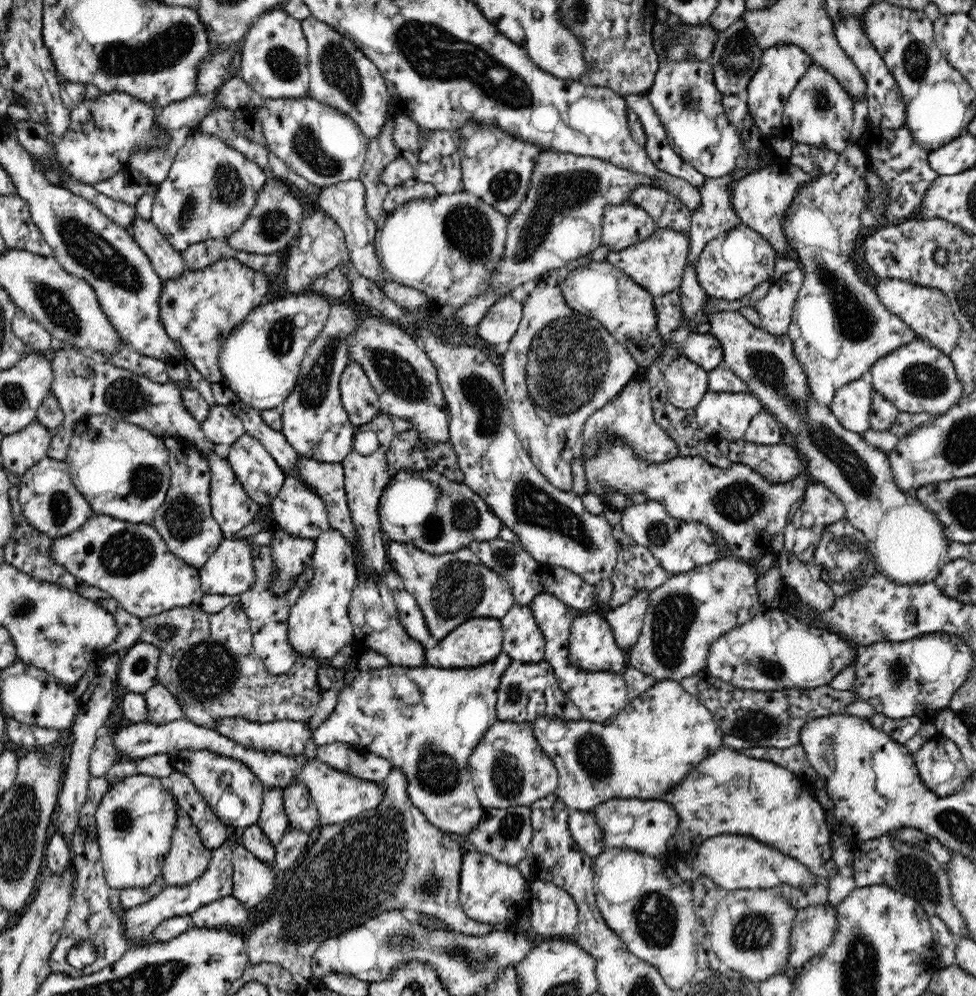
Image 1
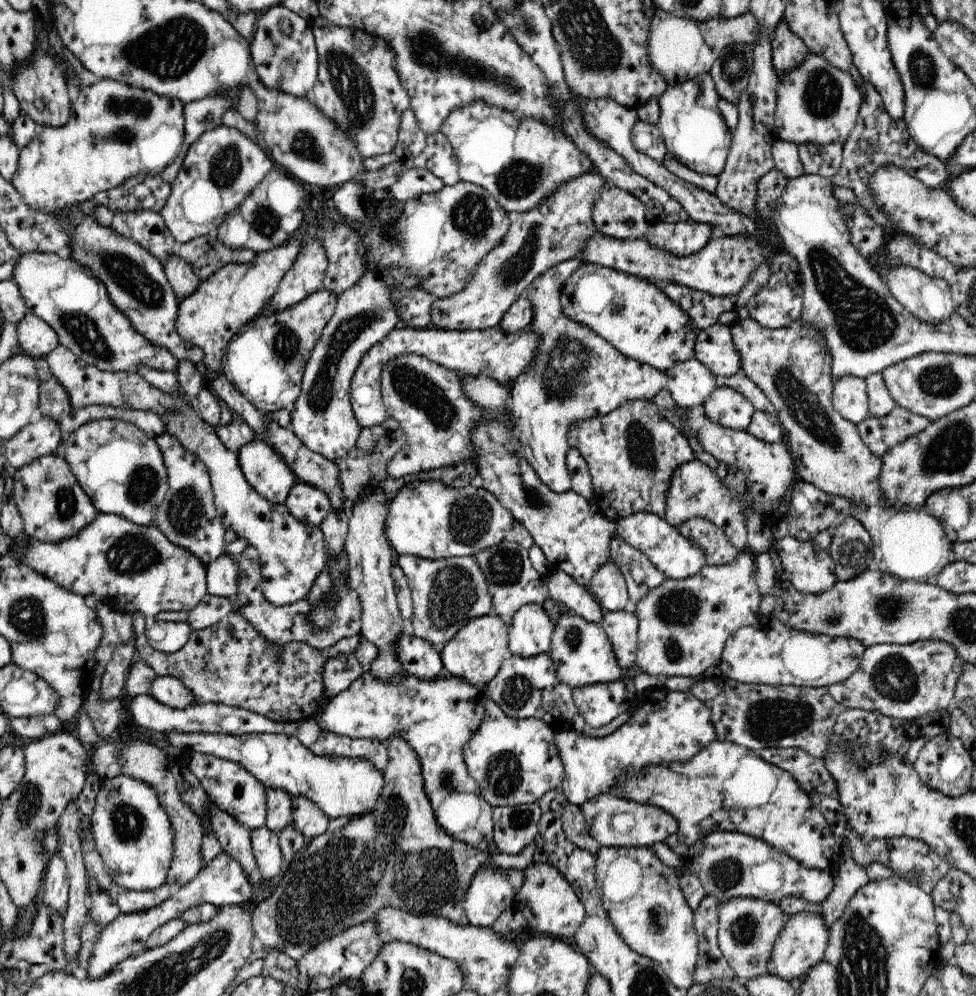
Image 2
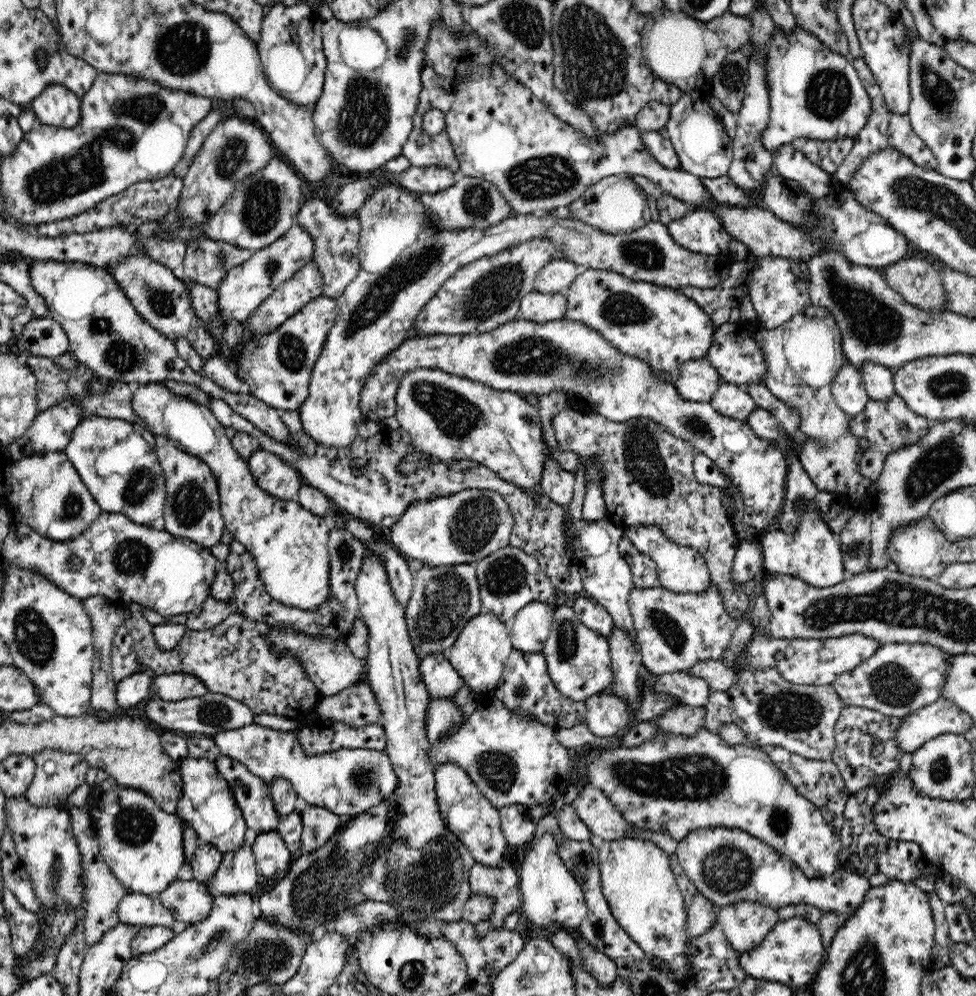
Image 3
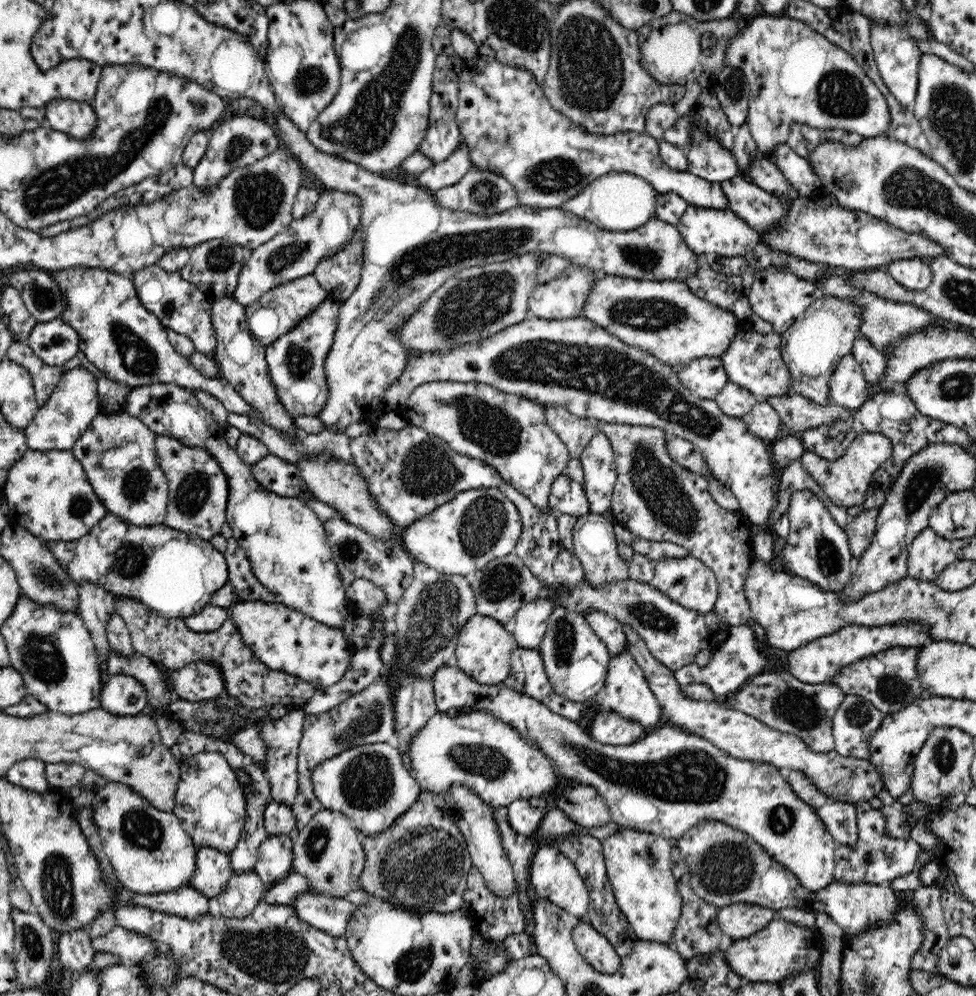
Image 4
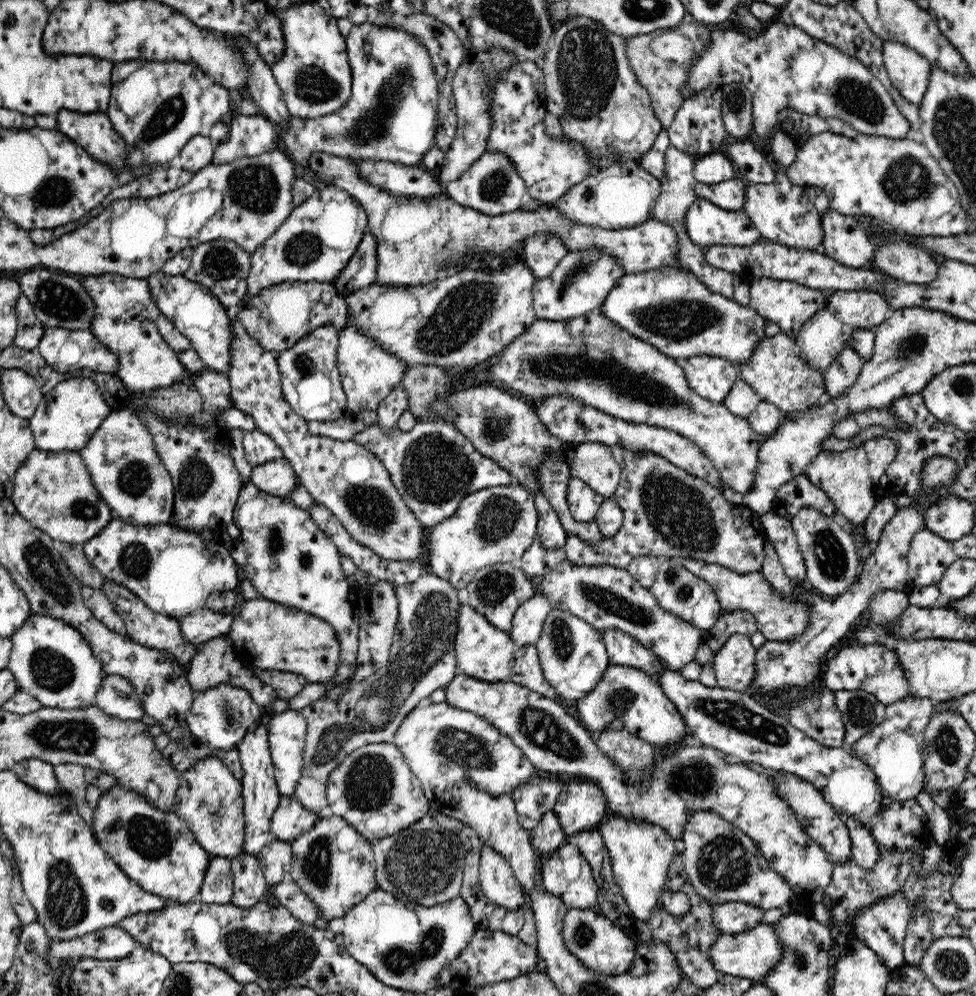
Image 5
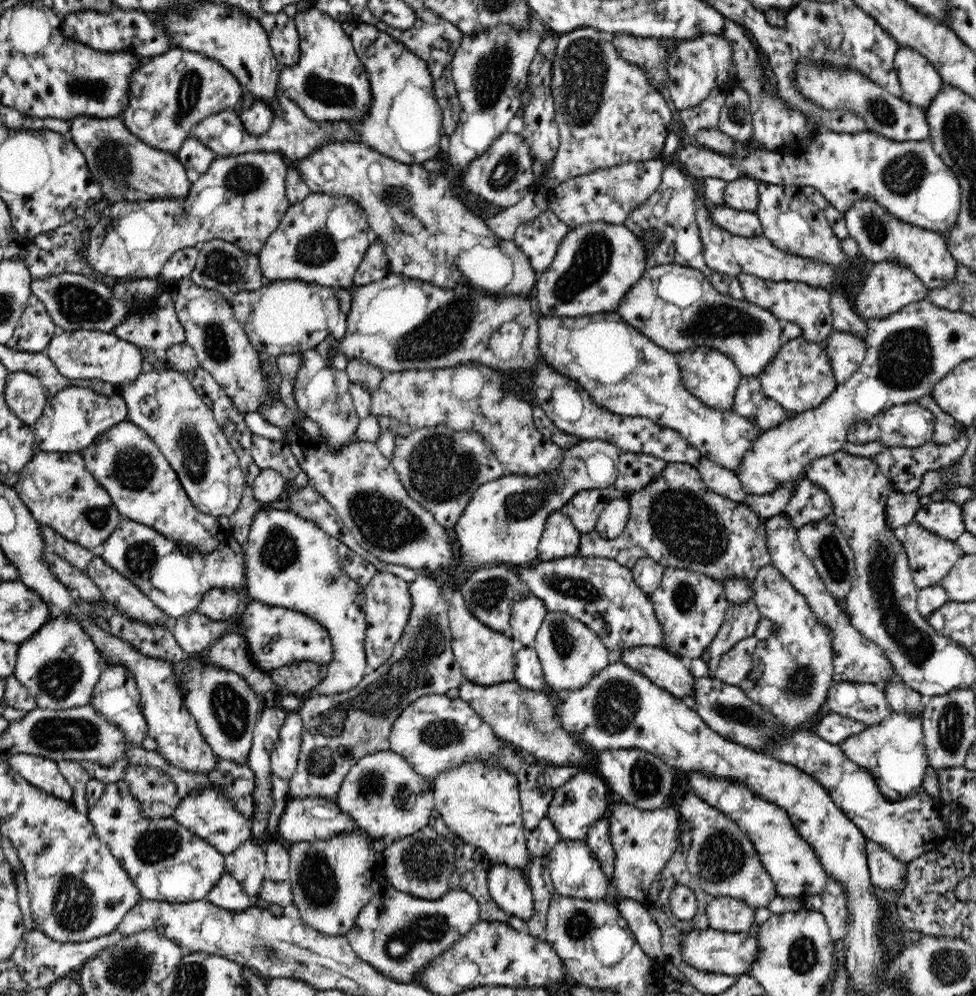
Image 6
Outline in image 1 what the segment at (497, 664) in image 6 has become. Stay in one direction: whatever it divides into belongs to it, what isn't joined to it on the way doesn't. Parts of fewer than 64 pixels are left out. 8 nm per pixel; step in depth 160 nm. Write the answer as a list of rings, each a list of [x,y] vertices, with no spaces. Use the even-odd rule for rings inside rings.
[[[482,617],[474,618],[456,626],[435,647],[424,652],[424,664],[438,668],[476,667],[496,659],[503,652],[503,624],[501,619]]]

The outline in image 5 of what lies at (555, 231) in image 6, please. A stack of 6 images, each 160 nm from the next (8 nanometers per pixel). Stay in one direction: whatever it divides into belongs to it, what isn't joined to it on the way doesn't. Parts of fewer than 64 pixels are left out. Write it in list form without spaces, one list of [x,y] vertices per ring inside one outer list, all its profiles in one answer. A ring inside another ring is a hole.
[[[542,235],[530,237],[523,242],[520,258],[538,279],[548,278],[556,265],[566,256],[568,249],[564,247],[560,237]]]

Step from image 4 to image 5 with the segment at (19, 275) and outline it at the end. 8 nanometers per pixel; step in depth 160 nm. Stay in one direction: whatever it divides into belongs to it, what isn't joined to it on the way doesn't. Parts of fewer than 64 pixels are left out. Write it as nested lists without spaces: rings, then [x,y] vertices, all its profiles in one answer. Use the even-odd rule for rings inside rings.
[[[40,268],[24,273],[18,278],[18,284],[22,294],[28,297],[36,317],[45,327],[86,330],[90,326],[90,320],[94,316],[94,303],[78,278],[60,276],[49,272],[48,268]]]

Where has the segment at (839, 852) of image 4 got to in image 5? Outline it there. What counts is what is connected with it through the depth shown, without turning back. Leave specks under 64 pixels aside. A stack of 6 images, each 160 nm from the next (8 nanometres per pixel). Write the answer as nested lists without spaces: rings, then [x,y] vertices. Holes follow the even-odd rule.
[[[878,844],[880,857],[871,870],[862,869],[852,860],[846,863],[834,863],[832,882],[824,892],[823,903],[832,913],[832,921],[842,930],[846,928],[851,915],[856,913],[855,908],[870,906],[872,902],[878,902],[880,898],[903,891],[906,882],[912,874],[912,864],[916,852],[912,849],[906,851],[890,851],[886,846]]]

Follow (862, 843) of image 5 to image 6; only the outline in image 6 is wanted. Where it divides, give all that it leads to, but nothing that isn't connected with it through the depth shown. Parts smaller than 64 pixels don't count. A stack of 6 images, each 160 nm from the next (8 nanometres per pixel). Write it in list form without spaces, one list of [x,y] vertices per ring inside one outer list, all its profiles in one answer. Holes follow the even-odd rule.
[[[866,838],[866,857],[871,884],[890,891],[902,891],[906,887],[907,868],[876,841]]]

